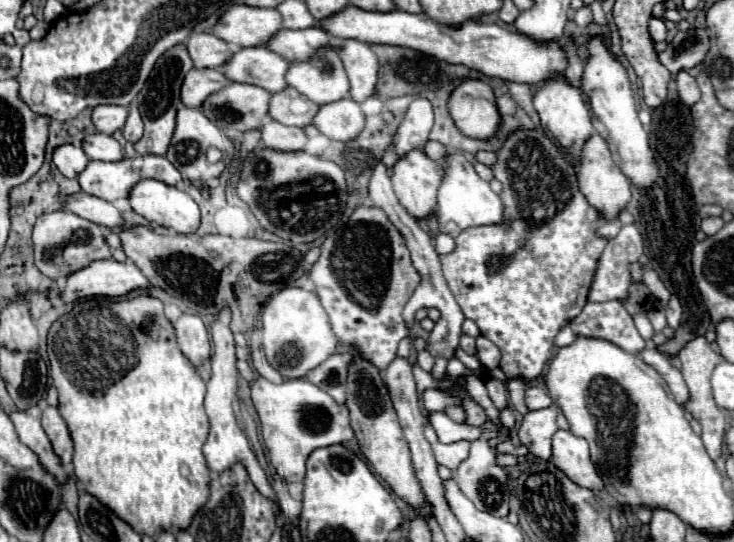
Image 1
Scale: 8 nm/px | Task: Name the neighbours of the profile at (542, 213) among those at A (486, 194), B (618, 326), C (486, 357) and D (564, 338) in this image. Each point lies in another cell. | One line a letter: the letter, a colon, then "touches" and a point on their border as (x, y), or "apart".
A: touches (488, 225)
B: touches (579, 313)
C: touches (494, 345)
D: touches (556, 336)

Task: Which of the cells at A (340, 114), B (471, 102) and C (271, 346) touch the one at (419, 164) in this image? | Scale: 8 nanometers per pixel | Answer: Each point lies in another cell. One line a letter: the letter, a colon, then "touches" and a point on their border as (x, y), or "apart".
A: apart
B: apart
C: apart

